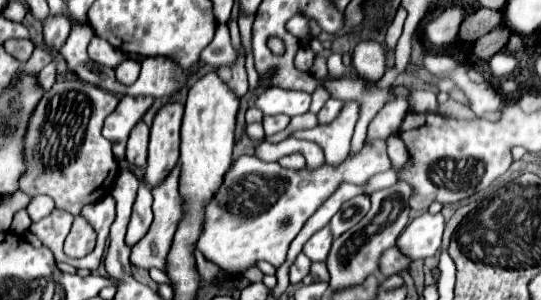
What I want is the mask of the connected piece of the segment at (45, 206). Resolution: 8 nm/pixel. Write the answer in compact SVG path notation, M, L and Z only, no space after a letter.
M35 196L27 206L27 212L53 212L53 210L55 202L49 196Z

